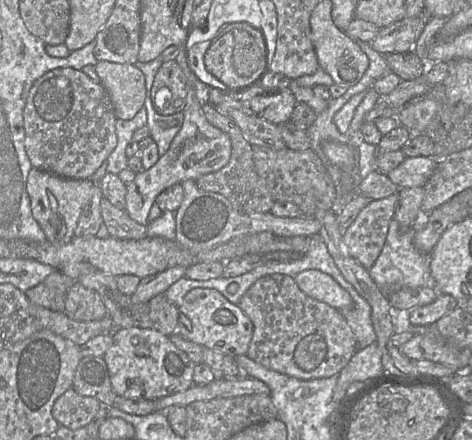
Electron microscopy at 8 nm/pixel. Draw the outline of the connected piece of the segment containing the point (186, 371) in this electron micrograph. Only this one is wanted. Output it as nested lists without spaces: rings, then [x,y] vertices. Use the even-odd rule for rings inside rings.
[[[132,326],[112,331],[113,343],[103,355],[107,365],[112,388],[117,396],[156,400],[189,389],[193,382],[195,363],[179,350],[166,336],[157,330]]]

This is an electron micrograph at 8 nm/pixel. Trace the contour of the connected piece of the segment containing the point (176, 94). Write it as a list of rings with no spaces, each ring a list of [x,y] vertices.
[[[163,62],[158,69],[151,90],[154,109],[162,115],[183,111],[188,93],[188,81],[176,62]]]

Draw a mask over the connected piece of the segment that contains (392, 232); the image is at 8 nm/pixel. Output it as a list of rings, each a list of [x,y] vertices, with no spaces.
[[[394,217],[390,221],[382,251],[369,269],[370,276],[386,296],[403,287],[436,288],[436,282],[429,267],[430,255],[423,254],[414,245],[416,231],[417,226],[409,230],[402,230]]]

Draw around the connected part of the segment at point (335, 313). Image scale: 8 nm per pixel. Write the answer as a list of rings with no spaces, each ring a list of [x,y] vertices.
[[[275,273],[259,278],[243,294],[238,306],[253,323],[253,335],[246,354],[267,369],[300,380],[328,378],[339,374],[357,350],[354,334],[340,311],[307,296],[291,276]]]

